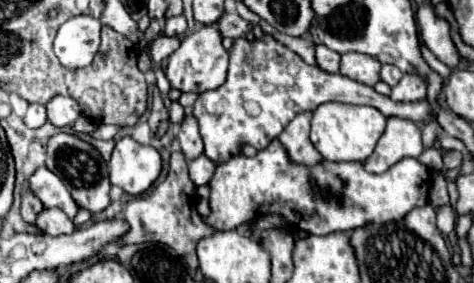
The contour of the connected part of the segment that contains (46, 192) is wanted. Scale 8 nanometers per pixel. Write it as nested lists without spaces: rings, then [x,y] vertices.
[[[46,165],[38,167],[34,171],[34,175],[28,181],[30,191],[42,201],[42,205],[48,207],[58,207],[62,209],[70,219],[76,217],[78,213],[78,205],[72,199],[70,191],[66,189],[66,185],[62,183],[62,179],[58,175],[54,175]]]

